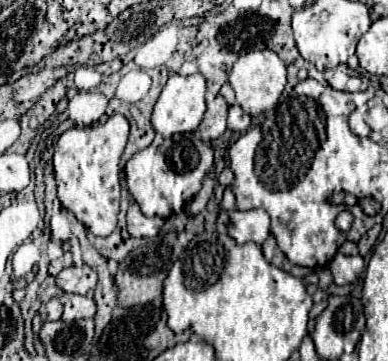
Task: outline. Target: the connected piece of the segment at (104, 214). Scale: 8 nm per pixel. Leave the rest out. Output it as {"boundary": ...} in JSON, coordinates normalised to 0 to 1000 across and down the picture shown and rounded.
{"boundary":[[[294,316],[258,349],[191,349],[170,360],[139,404],[149,548],[242,654],[284,654],[299,632],[309,571],[309,432],[330,388],[330,360],[330,332],[314,316]]]}

